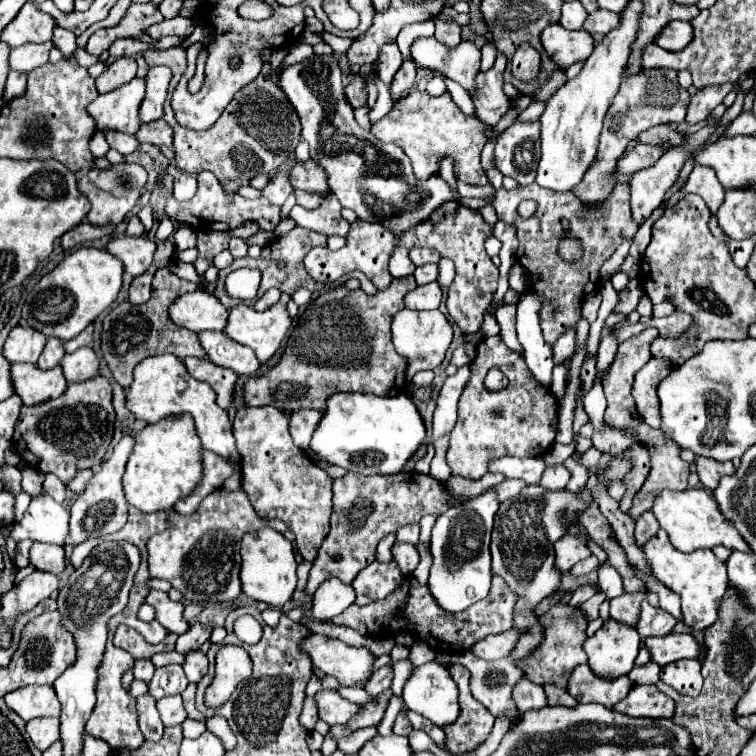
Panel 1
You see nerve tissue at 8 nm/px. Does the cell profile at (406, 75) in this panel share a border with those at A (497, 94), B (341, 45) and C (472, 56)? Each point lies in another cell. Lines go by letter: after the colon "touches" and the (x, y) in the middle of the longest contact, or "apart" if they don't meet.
A: apart
B: apart
C: touches (415, 63)

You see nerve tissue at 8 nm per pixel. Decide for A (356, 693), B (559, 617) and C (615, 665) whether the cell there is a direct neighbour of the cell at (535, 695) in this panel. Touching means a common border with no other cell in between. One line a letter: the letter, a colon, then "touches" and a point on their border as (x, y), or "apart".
A: apart
B: touches (532, 682)
C: apart

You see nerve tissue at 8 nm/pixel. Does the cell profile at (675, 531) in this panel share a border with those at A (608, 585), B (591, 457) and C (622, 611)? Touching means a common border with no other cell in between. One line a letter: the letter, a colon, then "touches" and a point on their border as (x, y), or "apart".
A: apart
B: apart
C: apart

